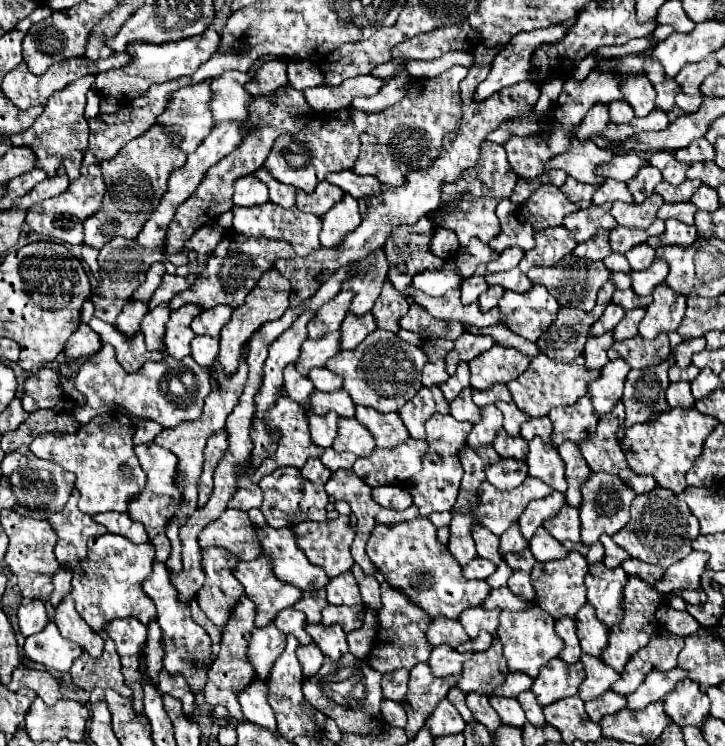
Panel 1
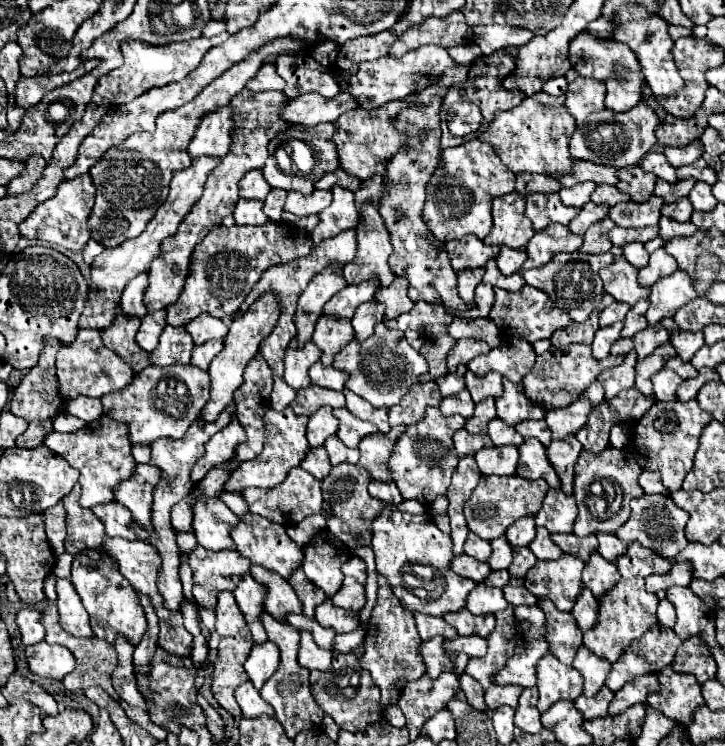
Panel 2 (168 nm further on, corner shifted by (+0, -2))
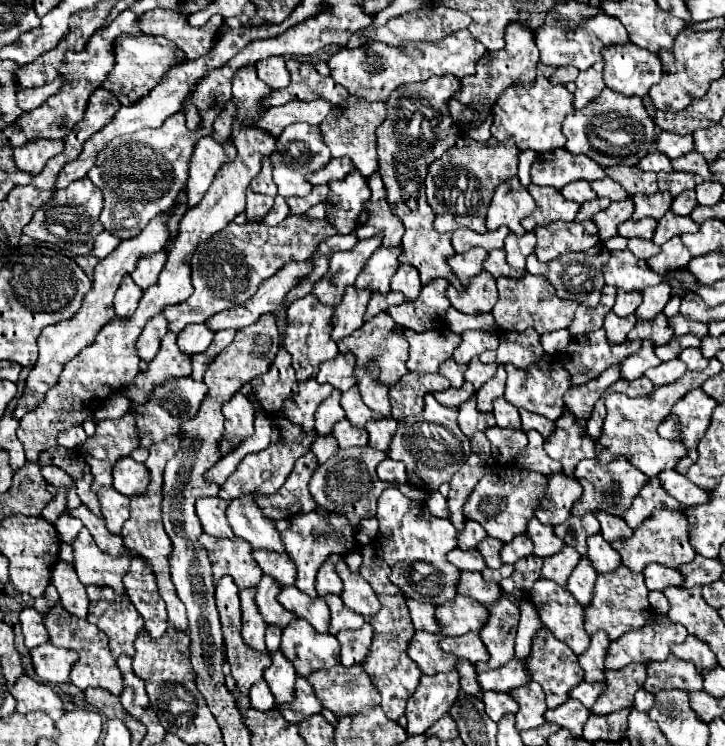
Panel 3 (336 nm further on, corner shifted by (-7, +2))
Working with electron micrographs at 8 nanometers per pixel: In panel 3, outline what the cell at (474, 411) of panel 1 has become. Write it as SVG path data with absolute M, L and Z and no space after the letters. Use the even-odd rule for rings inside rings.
M465 382L461 388L447 388L445 392L435 392L435 400L439 404L445 404L445 406L461 406L463 402L467 402L471 396L473 396L475 388L473 384Z

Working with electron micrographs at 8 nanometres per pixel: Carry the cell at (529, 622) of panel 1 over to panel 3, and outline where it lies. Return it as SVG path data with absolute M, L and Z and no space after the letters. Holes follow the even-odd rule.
M511 660L509 664L501 666L497 670L479 672L477 682L479 682L479 688L483 692L489 692L489 690L509 692L511 688L527 684L529 682L529 672L527 672L523 660Z

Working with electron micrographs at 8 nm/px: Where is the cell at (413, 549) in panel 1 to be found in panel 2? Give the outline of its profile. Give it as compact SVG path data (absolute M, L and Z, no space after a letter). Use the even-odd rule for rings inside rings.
M388 512L378 516L372 524L372 550L376 556L376 570L388 580L394 596L410 612L424 612L430 616L444 616L466 606L466 596L476 588L474 580L466 580L450 570L452 540L440 532L428 514L412 516L404 512Z

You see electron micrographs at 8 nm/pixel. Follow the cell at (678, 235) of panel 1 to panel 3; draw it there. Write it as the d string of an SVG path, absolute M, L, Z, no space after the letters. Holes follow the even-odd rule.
M673 212L665 214L659 224L657 230L653 234L653 242L657 246L663 246L669 238L677 236L677 234L685 234L685 232L697 232L699 226L689 218L689 216L675 216Z

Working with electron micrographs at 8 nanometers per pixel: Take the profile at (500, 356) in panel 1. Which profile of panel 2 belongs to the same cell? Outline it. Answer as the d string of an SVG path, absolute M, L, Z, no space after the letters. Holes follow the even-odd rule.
M508 338L500 348L492 348L486 356L478 356L468 362L468 370L476 376L486 376L488 372L500 372L512 382L520 382L534 366L536 352L530 342Z

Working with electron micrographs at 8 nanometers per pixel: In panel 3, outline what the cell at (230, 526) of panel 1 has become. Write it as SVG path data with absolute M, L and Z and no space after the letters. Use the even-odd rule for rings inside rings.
M199 498L197 500L197 516L203 524L203 530L211 536L233 536L233 530L229 528L229 522L225 518L225 510L229 506L229 500L223 498Z

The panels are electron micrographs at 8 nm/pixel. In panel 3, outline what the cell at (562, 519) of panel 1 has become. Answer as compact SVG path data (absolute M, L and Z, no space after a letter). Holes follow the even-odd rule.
M553 474L547 478L545 494L541 496L541 504L537 506L535 516L543 524L561 524L571 516L571 506L581 498L581 484L577 478L565 474Z

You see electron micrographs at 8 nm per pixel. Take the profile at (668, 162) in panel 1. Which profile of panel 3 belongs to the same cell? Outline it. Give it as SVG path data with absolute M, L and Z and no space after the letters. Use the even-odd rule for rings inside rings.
M651 152L645 158L641 158L639 168L641 170L651 170L651 172L673 172L671 160L661 152Z

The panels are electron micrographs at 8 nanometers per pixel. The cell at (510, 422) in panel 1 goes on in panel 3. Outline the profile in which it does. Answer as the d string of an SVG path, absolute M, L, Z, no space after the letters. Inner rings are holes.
M543 354L541 360L537 364L533 364L533 368L521 370L521 368L513 368L513 364L505 366L507 370L507 388L505 388L505 398L515 406L515 408L523 408L535 414L541 414L549 420L557 420L563 414L563 394L569 390L571 386L571 374L565 370L563 362Z

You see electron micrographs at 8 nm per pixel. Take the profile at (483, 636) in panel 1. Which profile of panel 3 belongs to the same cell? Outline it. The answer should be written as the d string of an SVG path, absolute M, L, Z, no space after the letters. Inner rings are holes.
M467 632L467 634L455 636L455 638L445 636L445 638L441 638L439 646L441 646L441 650L445 650L449 654L455 654L457 658L469 660L471 664L489 660L485 644L481 644L481 638L475 632Z

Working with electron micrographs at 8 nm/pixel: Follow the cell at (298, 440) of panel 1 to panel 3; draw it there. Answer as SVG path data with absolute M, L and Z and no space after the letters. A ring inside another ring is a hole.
M277 416L273 420L273 434L271 434L271 444L261 450L261 452L253 452L253 454L247 454L239 466L235 468L235 472L225 480L225 484L221 484L221 490L219 490L219 498L225 498L225 500L233 500L233 498L239 498L243 494L273 494L277 492L283 482L287 480L287 476L291 474L293 466L295 466L295 460L301 458L301 454L309 452L311 448L311 442L317 434L311 432L311 434L305 434L301 430L301 426L297 424L291 424L287 418L283 416Z

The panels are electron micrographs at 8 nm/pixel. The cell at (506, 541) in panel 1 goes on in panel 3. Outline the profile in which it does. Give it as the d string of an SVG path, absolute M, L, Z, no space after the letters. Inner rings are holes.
M489 536L485 540L481 540L481 544L477 544L477 550L481 552L481 556L483 556L483 560L489 568L499 568L501 566L501 558L499 558L501 546L503 546L503 542L499 542L495 538L489 538Z

